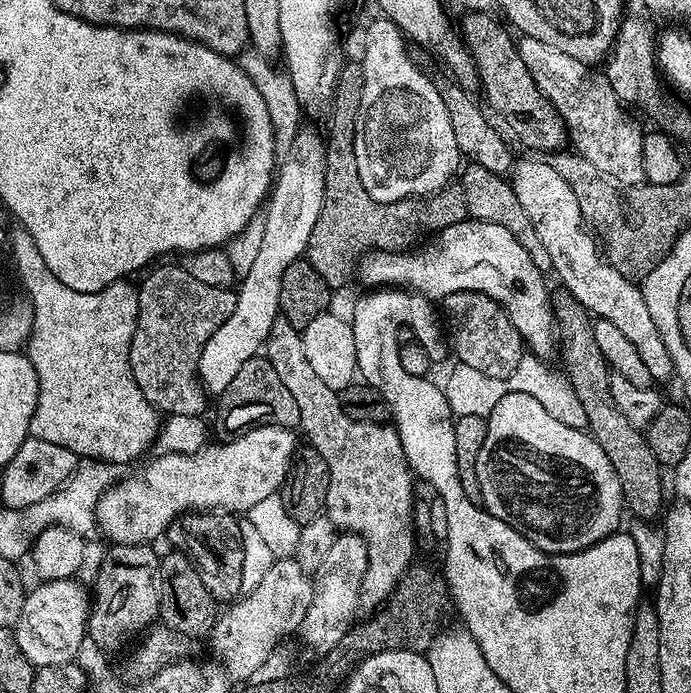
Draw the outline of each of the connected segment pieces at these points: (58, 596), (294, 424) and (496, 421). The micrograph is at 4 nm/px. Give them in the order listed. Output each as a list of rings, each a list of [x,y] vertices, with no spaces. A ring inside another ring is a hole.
[[[73,578],[70,580],[50,580],[47,582],[37,583],[37,588],[27,593],[25,595],[24,601],[22,602],[22,612],[18,614],[18,622],[14,626],[14,631],[16,633],[16,641],[18,646],[22,650],[22,654],[30,661],[36,668],[45,668],[46,666],[54,666],[55,664],[66,664],[77,659],[76,655],[80,652],[80,647],[83,646],[84,640],[86,644],[86,633],[88,630],[88,614],[90,611],[90,592],[83,588],[79,584],[79,579]]]
[[[263,355],[250,358],[250,362],[245,362],[238,369],[238,374],[234,374],[230,386],[218,397],[216,412],[220,415],[220,420],[224,423],[224,428],[228,434],[239,434],[253,426],[262,424],[273,424],[279,428],[300,428],[300,415],[298,406],[294,403],[294,397],[290,395],[290,390],[278,379],[278,373],[274,371],[274,366]]]
[[[507,392],[496,403],[494,410],[486,419],[488,421],[486,442],[482,442],[482,450],[478,450],[476,473],[478,474],[478,486],[483,507],[488,509],[491,516],[498,518],[502,524],[508,525],[511,531],[521,532],[534,546],[538,546],[544,552],[553,552],[554,554],[570,554],[586,550],[590,546],[602,542],[621,527],[620,515],[625,515],[626,509],[622,486],[618,482],[618,474],[614,474],[614,466],[610,462],[610,458],[606,458],[606,450],[602,450],[602,446],[598,446],[598,442],[587,431],[566,426],[563,422],[558,422],[558,418],[550,418],[550,414],[546,414],[544,407],[525,392]]]

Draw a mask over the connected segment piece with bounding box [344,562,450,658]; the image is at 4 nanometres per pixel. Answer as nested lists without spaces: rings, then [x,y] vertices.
[[[413,563],[396,583],[387,602],[375,609],[365,624],[352,624],[344,636],[344,648],[360,648],[360,658],[394,650],[427,653],[432,640],[442,628],[440,612],[447,608],[450,608],[450,597],[443,575],[428,564]]]

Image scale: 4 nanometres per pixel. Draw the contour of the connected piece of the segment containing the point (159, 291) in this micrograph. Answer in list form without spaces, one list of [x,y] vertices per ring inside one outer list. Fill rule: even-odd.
[[[172,262],[156,266],[161,268],[153,267],[147,273],[149,276],[139,281],[138,318],[128,361],[132,377],[157,413],[200,416],[204,404],[198,391],[196,363],[210,334],[230,318],[236,305],[236,293],[228,288],[206,286],[206,282],[198,282],[183,266],[175,268],[168,263]]]

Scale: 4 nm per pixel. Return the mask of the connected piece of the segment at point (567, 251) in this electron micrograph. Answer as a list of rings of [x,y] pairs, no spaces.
[[[517,159],[513,163],[510,169],[510,183],[522,210],[526,210],[526,218],[530,218],[535,232],[538,233],[542,247],[546,254],[550,254],[552,272],[564,283],[561,284],[563,291],[569,292],[593,317],[614,322],[614,326],[618,326],[618,330],[622,330],[622,334],[626,334],[626,338],[634,342],[634,350],[638,350],[638,355],[646,365],[646,370],[652,375],[653,381],[671,381],[674,373],[670,350],[666,350],[666,342],[662,342],[662,334],[658,334],[658,326],[654,326],[654,318],[650,318],[650,309],[646,307],[646,298],[642,298],[640,284],[618,274],[618,270],[614,270],[614,266],[602,255],[593,233],[585,227],[582,210],[578,210],[578,198],[574,195],[574,190],[570,190],[566,178],[562,178],[562,174],[558,174],[558,170],[554,170],[554,166],[550,166],[547,159],[532,159],[536,160]]]

